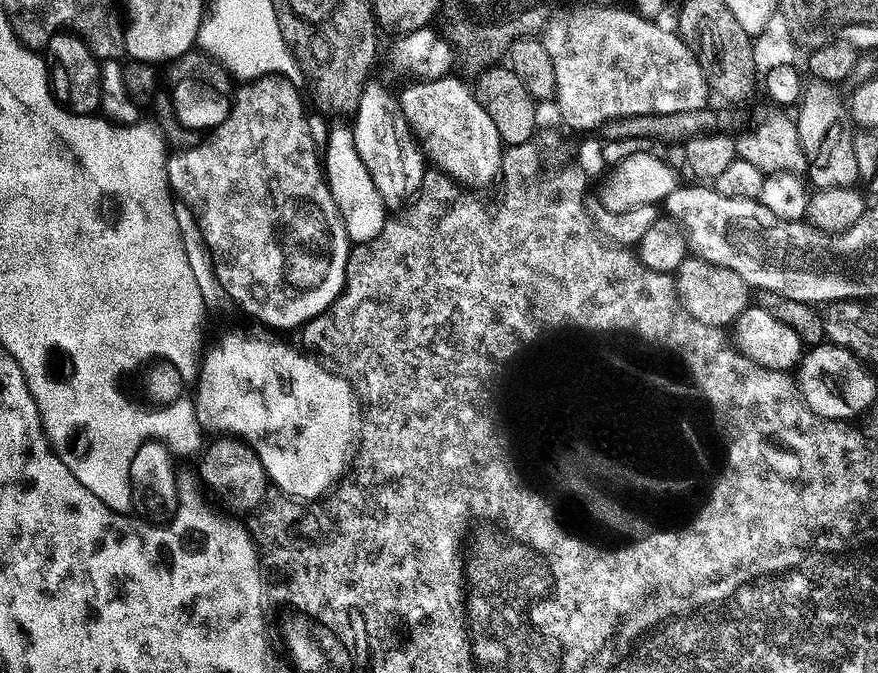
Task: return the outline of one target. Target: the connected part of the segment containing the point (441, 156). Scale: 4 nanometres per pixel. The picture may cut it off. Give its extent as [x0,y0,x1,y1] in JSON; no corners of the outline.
[398,74,502,190]

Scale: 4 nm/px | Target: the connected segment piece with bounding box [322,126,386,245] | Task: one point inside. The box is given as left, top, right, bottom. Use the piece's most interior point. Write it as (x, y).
(362, 211)

